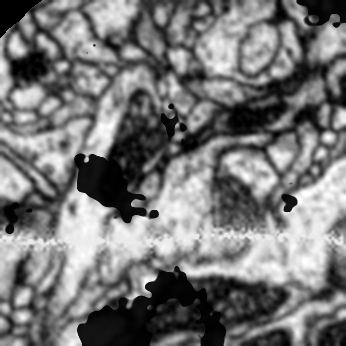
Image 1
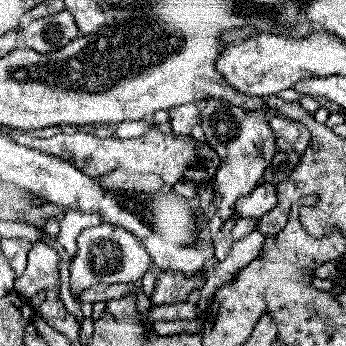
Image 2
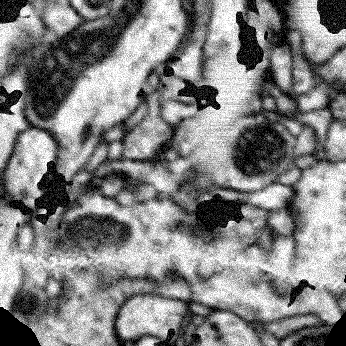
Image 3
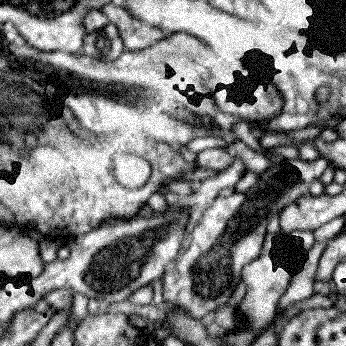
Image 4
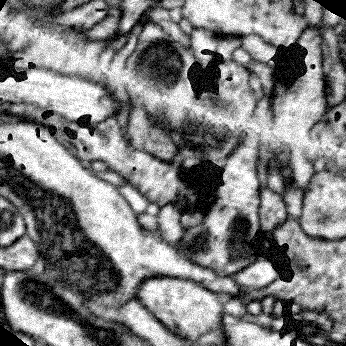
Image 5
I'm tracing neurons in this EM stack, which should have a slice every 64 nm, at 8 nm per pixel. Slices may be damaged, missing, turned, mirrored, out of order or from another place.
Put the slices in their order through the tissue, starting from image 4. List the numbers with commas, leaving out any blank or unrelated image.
4, 3, 5, 2, 1

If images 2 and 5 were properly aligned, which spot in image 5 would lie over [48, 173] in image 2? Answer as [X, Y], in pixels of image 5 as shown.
[80, 102]

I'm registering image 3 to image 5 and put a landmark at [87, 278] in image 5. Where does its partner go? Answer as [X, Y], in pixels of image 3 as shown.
[42, 81]

